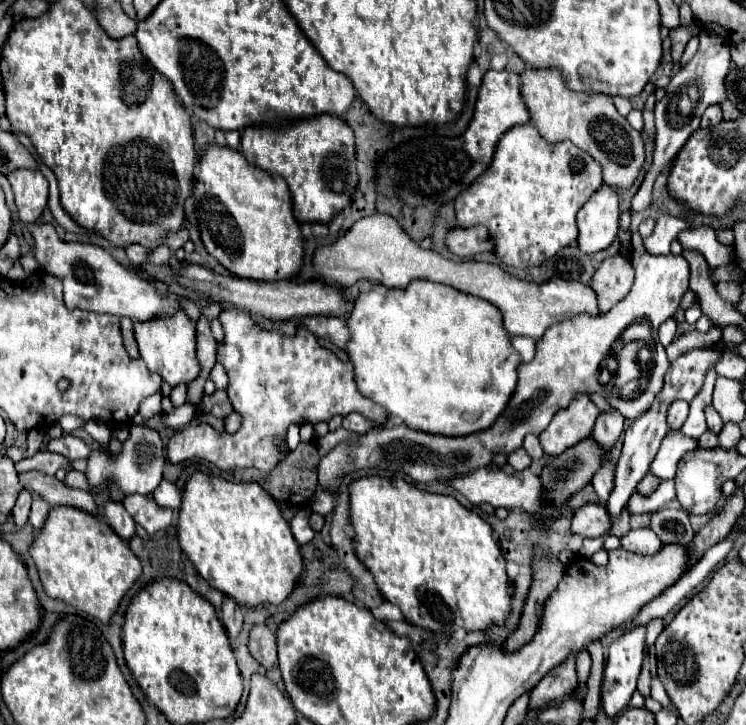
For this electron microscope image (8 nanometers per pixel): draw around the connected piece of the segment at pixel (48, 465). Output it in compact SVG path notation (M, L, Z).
M38 450L34 456L28 456L20 462L16 462L16 472L18 474L24 474L24 472L30 472L30 470L36 470L36 472L42 472L42 474L56 474L58 468L66 466L68 460L60 454L54 454L54 452L42 452Z

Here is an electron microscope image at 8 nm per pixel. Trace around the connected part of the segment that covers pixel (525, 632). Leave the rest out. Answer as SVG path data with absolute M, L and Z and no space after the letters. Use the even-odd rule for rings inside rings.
M538 560L534 564L534 582L528 594L528 600L524 604L524 612L520 618L520 624L516 628L516 632L504 642L504 652L516 652L520 650L520 646L528 644L528 640L532 640L532 636L536 634L544 604L548 600L548 596L558 588L560 576L564 576L564 566L556 560L556 562L548 562L548 560Z

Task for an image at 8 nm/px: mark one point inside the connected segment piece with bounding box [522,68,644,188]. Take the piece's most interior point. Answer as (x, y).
(591, 121)

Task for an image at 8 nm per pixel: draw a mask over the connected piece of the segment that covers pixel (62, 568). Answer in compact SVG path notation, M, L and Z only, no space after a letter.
M70 506L52 508L44 528L30 548L30 556L38 568L44 592L50 598L84 610L102 624L110 622L122 596L142 574L140 560L132 554L128 544L114 534L104 518Z

